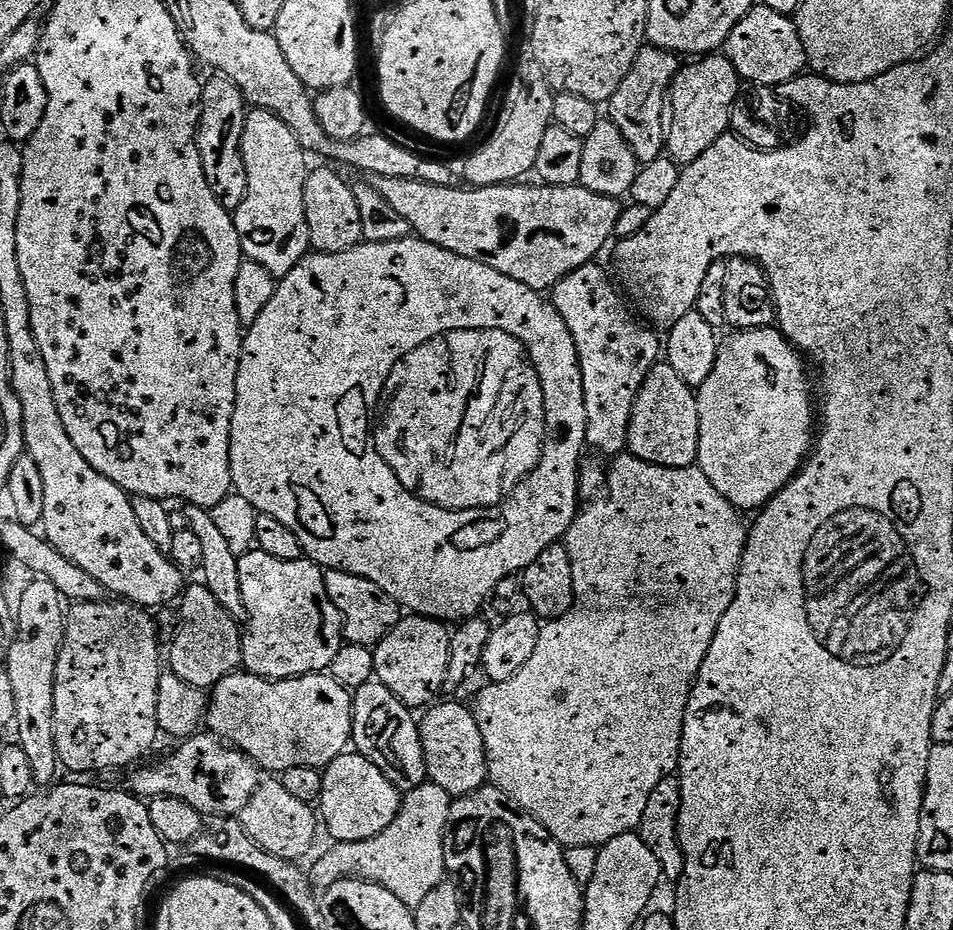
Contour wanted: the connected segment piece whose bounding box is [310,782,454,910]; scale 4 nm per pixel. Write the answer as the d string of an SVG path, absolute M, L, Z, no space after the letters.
M431 782L403 793L394 822L390 822L382 834L362 842L333 843L333 848L326 849L317 858L316 865L310 868L313 888L323 890L343 880L368 880L390 890L398 902L410 909L422 906L426 894L446 880L444 831L453 799L450 794L446 794L446 790L442 790L442 786Z

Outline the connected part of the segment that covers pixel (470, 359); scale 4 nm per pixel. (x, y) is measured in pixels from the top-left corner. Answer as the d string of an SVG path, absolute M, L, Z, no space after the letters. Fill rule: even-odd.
M475 328L469 332L449 332L447 336L430 338L430 342L418 346L418 350L414 350L411 356L396 363L394 370L388 375L388 381L384 383L384 413L380 416L380 429L375 429L374 439L378 454L382 454L386 466L394 470L398 482L402 482L402 486L406 486L406 490L413 492L418 499L455 512L471 508L489 508L513 492L516 485L525 480L538 466L544 449L546 430L546 414L538 408L532 410L532 420L528 420L528 426L522 430L522 436L516 438L516 448L522 446L520 458L524 458L524 462L518 462L517 474L510 476L509 472L498 466L493 468L481 462L468 464L468 459L480 456L477 437L480 435L481 424L484 424L488 408L495 400L497 391L501 389L505 372L508 372L509 364L516 360L519 350L521 346L518 338L490 328ZM447 348L456 353L453 354L452 360L444 364L444 351Z

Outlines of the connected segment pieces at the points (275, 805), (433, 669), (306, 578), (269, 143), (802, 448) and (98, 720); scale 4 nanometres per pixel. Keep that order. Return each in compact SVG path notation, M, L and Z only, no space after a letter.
M276 778L261 779L254 794L250 794L250 802L242 806L238 819L246 834L250 834L250 838L254 838L254 842L262 846L262 850L274 854L274 858L303 861L303 856L311 850L312 843L316 840L318 816L313 805L293 798L286 791L286 786L282 786Z
M408 614L374 649L375 679L384 684L386 690L393 692L404 703L405 708L427 709L439 697L436 695L445 691L452 637L449 629L444 628L447 627L439 620Z
M253 550L247 552L245 556L238 559L238 582L242 585L242 602L246 606L246 627L242 632L244 642L244 658L243 667L254 673L256 676L265 676L268 680L289 680L295 676L315 676L324 674L329 671L334 662L334 654L338 654L338 650L345 643L344 627L342 626L342 618L338 614L338 606L334 606L334 602L330 602L330 594L326 594L326 582L324 581L325 569L319 564L313 564L311 560L305 558L303 560L283 560L282 558L270 558L270 554Z
M252 108L242 130L242 158L248 185L246 198L242 198L242 206L234 213L240 251L247 259L266 266L272 276L285 276L310 251L304 209L309 157L298 138L294 138L294 130L290 130L282 118L261 108Z
M779 327L771 328L755 328L754 330L739 330L731 333L732 337L728 341L721 343L716 349L716 361L714 362L714 370L710 370L710 378L706 378L706 382L702 382L696 392L696 401L698 402L698 426L700 427L700 437L698 438L698 454L696 455L696 464L702 470L702 474L706 474L706 478L710 478L714 490L718 490L718 494L722 494L731 502L734 507L740 509L741 513L755 513L757 510L769 504L774 498L774 494L778 494L778 490L782 490L792 477L799 472L804 461L808 459L809 452L812 451L814 443L814 429L818 424L818 412L814 407L814 392L808 389L808 372L804 369L806 360L803 355L793 346L788 339L781 334Z
M119 598L76 602L67 609L64 645L58 654L54 678L54 738L56 753L65 769L72 772L127 769L143 761L143 756L155 746L162 644L160 648L156 624L147 615L151 616L143 607Z

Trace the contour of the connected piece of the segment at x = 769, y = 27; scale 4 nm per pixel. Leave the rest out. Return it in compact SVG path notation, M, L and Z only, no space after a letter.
M763 2L757 3L746 14L746 18L742 18L742 22L730 30L726 55L741 81L748 83L749 80L759 86L785 84L801 75L806 68L804 37L797 30L795 19L778 14L778 10L770 10Z

